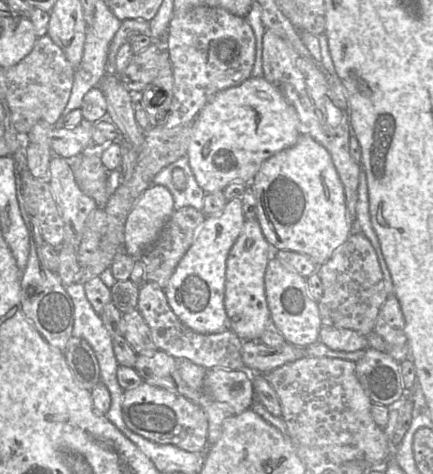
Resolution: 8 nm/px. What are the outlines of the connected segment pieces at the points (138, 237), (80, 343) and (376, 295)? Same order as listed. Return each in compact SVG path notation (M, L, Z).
M150 185L131 209L124 228L124 252L138 258L155 241L174 213L173 198L161 185Z
M70 338L63 354L79 386L91 391L100 383L99 363L94 350L86 340Z
M352 230L346 242L337 248L325 263L317 266L316 273L323 285L323 295L317 303L322 324L335 328L350 329L367 338L374 330L382 305L390 295L393 295L392 292L391 294L387 293L387 286L384 282L377 253L368 238L362 233Z

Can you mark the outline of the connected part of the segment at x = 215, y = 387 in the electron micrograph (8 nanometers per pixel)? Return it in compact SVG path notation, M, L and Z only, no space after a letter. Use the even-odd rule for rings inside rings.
M213 368L207 370L203 389L213 400L228 405L231 415L251 409L255 393L249 372Z

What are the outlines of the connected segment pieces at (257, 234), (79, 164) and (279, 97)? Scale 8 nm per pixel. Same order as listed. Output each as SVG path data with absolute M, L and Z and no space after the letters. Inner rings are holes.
M256 219L245 220L226 262L224 306L232 330L243 341L258 341L271 321L265 295L265 272L268 262L278 251L270 245Z
M91 145L80 155L69 159L77 185L84 194L91 197L98 208L104 208L109 200L107 179L109 171L101 161L100 149L103 146Z
M263 76L251 77L238 86L217 93L202 108L193 120L193 134L186 156L198 185L205 193L222 191L235 181L249 184L261 165L271 156L293 146L300 133L297 113L282 93Z

